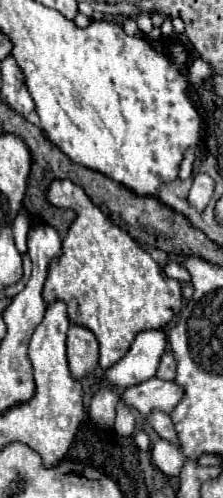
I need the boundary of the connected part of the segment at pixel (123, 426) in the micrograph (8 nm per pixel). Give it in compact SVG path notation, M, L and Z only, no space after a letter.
M118 403L116 405L116 421L114 421L114 431L122 437L130 437L134 435L134 427L136 427L136 421L134 421L134 415L130 411L130 407L126 403Z

